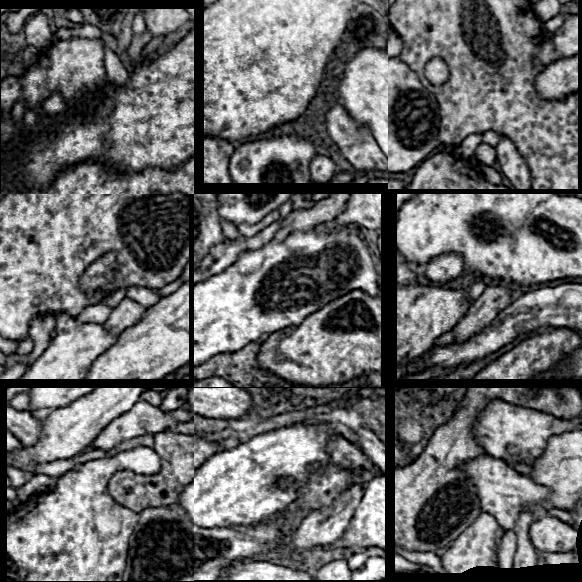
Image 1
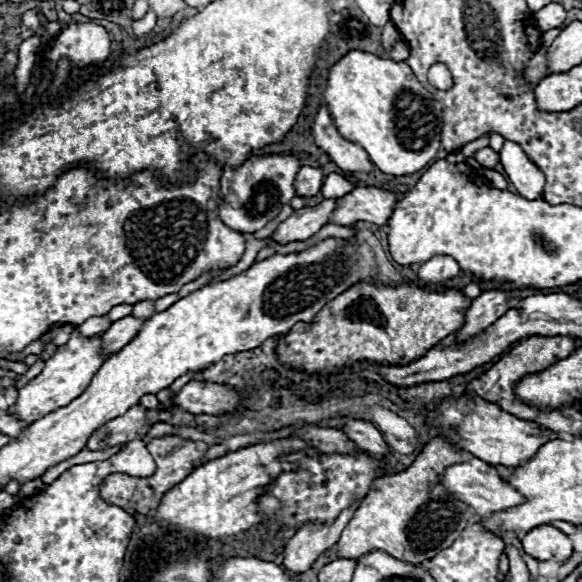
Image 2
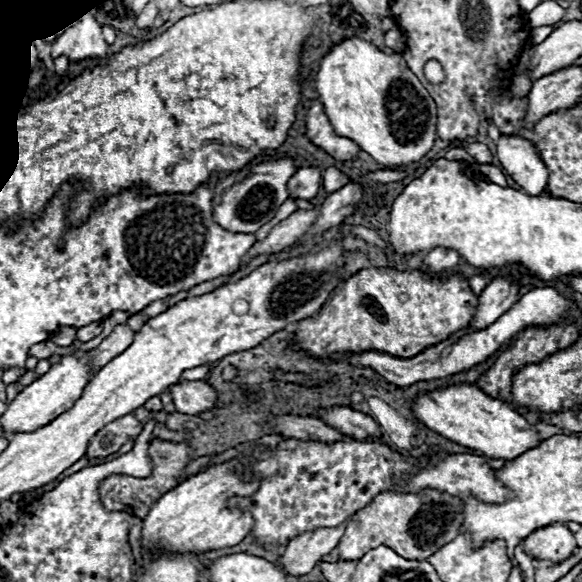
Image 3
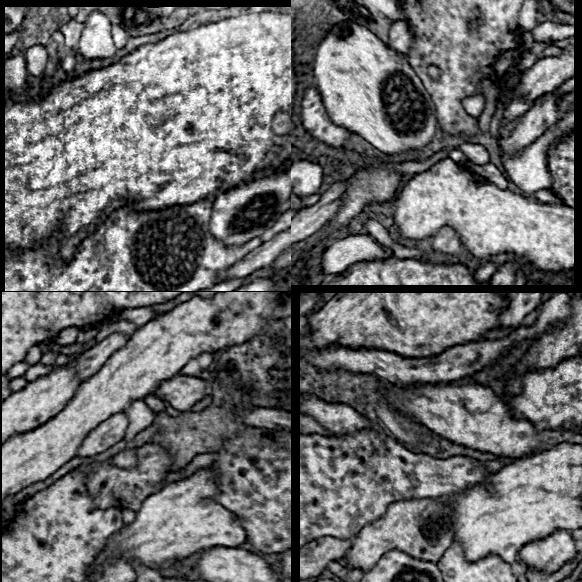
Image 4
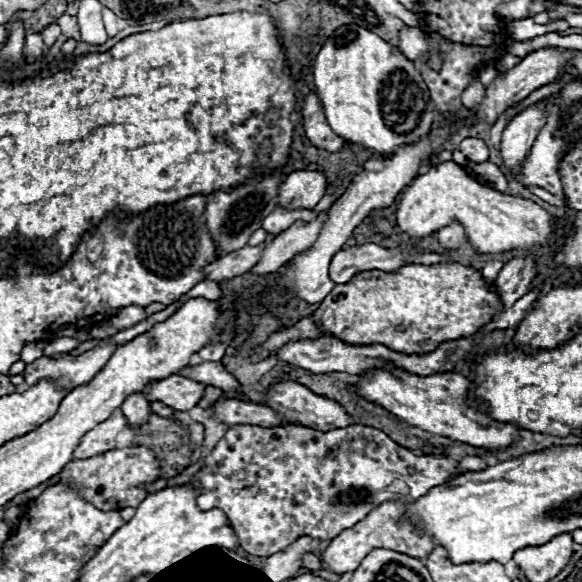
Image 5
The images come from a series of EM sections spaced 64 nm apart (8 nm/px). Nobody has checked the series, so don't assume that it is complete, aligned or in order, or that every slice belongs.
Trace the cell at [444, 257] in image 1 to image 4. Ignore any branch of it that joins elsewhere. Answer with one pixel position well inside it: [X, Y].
[448, 241]

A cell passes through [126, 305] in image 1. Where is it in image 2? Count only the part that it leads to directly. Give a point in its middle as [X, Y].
[122, 331]

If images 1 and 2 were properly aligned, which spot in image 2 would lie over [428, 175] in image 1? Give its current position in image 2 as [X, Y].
[433, 181]

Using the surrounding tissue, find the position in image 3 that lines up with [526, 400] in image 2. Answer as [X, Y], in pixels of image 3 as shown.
[528, 396]

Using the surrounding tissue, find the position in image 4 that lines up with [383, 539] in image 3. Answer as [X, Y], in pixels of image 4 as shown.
[395, 543]

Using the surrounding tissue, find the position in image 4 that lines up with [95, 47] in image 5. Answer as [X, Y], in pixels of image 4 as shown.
[101, 56]

